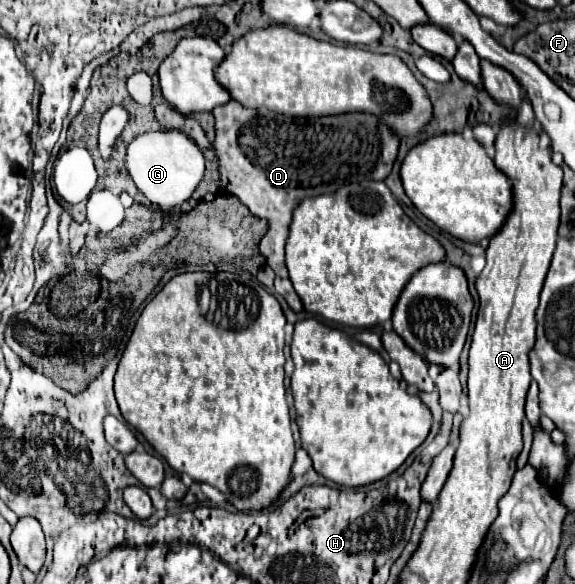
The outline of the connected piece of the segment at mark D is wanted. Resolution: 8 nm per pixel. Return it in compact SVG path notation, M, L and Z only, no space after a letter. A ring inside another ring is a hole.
M228 101L212 111L216 119L216 137L214 143L204 143L204 149L214 149L218 157L218 173L220 173L220 189L240 199L242 205L250 209L252 215L268 221L268 233L262 237L258 249L266 257L266 265L280 277L288 277L284 265L284 249L270 249L270 247L284 247L288 225L292 217L292 209L304 197L332 193L346 183L356 181L384 181L392 171L396 153L398 153L398 135L390 131L390 127L372 113L342 113L342 115L328 115L328 117L288 117L274 113L270 109L246 109L236 101Z

